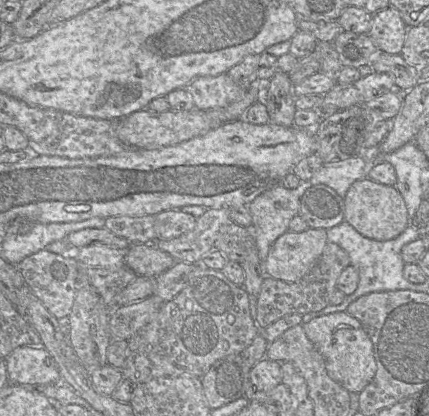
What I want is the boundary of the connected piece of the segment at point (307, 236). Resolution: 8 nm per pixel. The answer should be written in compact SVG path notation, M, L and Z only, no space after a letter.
M308 228L303 232L287 231L278 237L269 249L264 262L266 276L287 283L300 281L305 277L319 260L323 249L328 243L327 229Z

